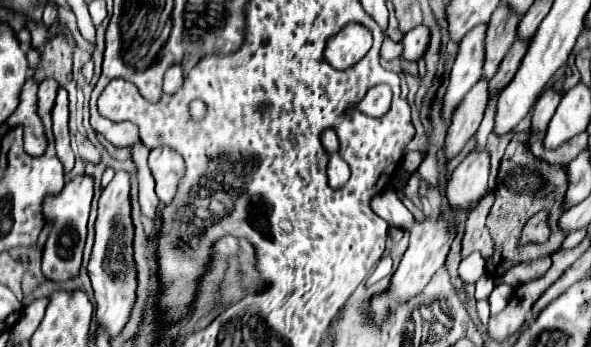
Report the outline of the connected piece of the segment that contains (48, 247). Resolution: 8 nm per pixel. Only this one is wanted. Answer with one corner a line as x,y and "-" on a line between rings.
75,174
67,180
63,190
43,202
45,222
53,222
49,238
43,248
43,274
53,282
67,282
79,274
83,260
83,246
87,238
87,220
93,200
93,176

